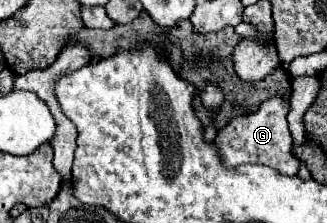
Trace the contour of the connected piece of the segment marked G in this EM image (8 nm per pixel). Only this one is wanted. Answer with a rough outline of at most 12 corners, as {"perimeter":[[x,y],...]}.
{"perimeter":[[273,96],[215,138],[225,166],[295,176],[289,98]]}

